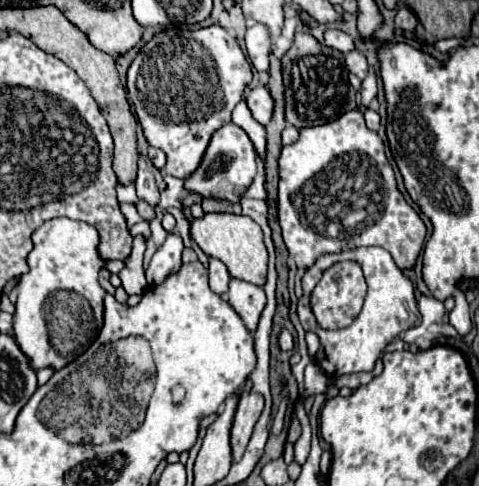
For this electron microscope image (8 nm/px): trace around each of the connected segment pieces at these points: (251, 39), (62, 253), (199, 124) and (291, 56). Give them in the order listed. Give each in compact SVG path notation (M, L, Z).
M255 24L247 28L245 36L245 46L251 64L259 72L269 70L269 54L271 54L271 38L269 38L269 28L265 24Z
M53 218L47 220L41 228L37 228L37 232L33 234L33 244L35 248L27 258L29 272L23 274L17 284L19 296L13 314L13 338L21 348L21 352L29 358L33 370L41 370L41 368L61 370L93 344L93 340L97 338L103 326L105 290L101 288L97 276L105 262L97 254L99 234L87 222L79 222L71 218Z
M221 26L195 32L167 28L141 48L129 66L127 90L147 142L167 156L163 174L183 180L195 172L213 132L231 122L231 112L251 78L251 64Z
M309 32L295 34L293 46L281 56L281 72L285 84L285 118L295 128L321 126L357 108L357 92L349 84L349 72L343 54L321 44Z

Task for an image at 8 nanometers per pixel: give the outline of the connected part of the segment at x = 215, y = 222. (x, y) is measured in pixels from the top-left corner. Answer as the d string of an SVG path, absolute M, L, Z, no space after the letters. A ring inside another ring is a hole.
M205 214L201 220L193 220L191 236L197 246L209 256L221 260L233 278L263 286L267 282L267 248L263 242L263 230L249 216L235 214Z

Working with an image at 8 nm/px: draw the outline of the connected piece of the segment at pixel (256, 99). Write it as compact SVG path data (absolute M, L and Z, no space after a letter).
M259 86L259 88L253 88L247 92L247 106L253 114L253 118L259 122L259 124L267 124L271 120L271 114L273 114L273 98L269 94L269 90L265 86Z

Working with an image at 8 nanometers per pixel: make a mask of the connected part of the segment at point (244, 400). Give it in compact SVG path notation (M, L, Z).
M245 392L239 400L235 420L233 420L233 430L231 430L231 448L233 448L233 460L239 460L247 448L247 442L251 438L253 426L259 420L263 412L265 400L257 392Z

